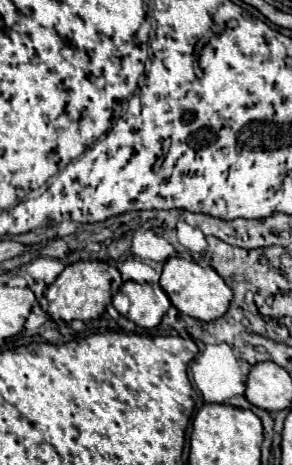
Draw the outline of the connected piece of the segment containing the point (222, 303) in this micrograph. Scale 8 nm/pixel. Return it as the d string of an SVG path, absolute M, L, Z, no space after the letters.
M170 257L164 263L164 271L160 275L160 287L168 293L168 299L180 313L200 319L204 323L222 317L228 311L232 299L232 289L212 267L200 267L198 263L188 261L184 257Z

